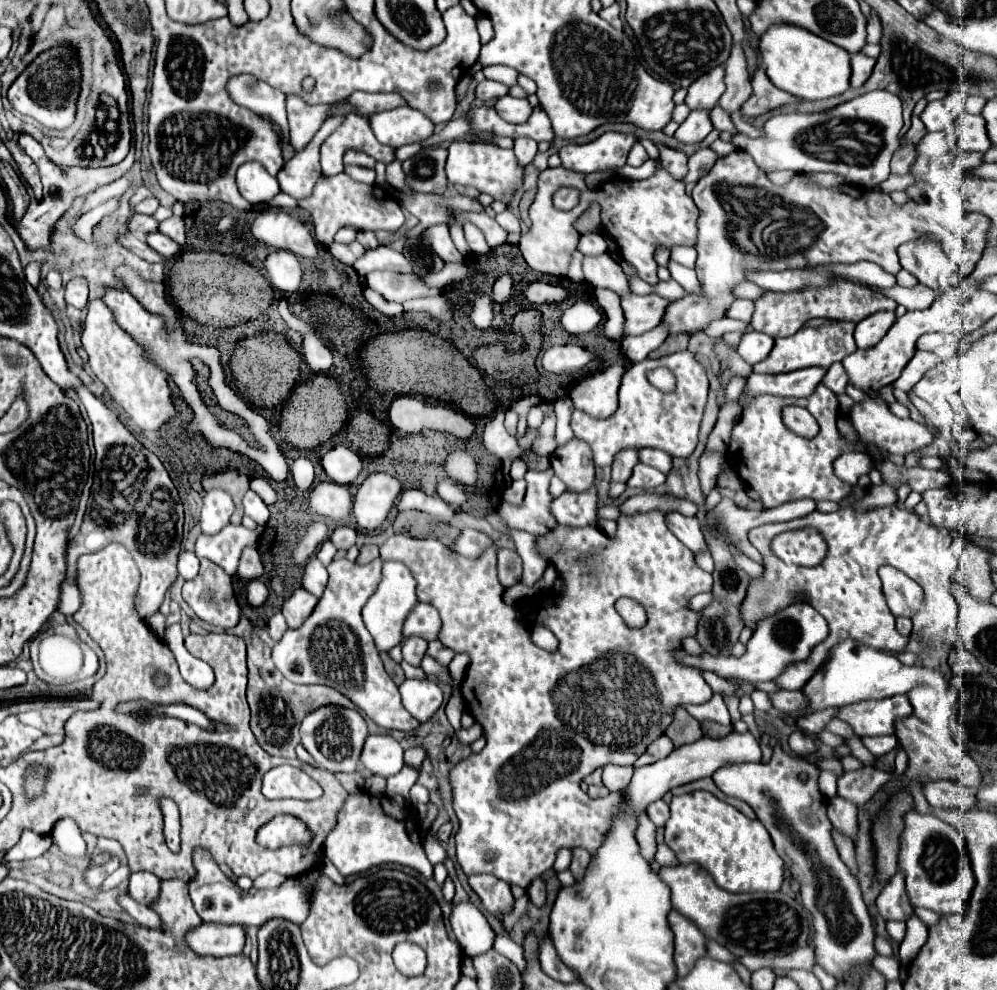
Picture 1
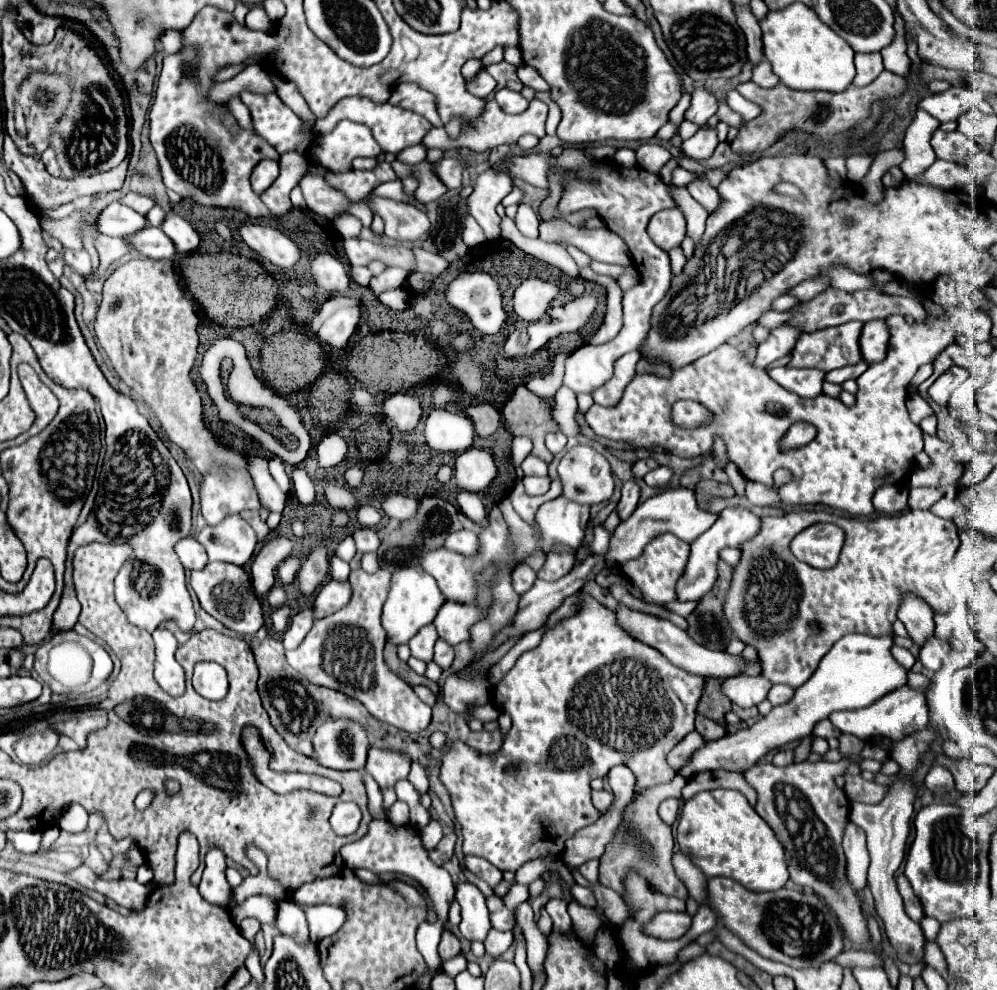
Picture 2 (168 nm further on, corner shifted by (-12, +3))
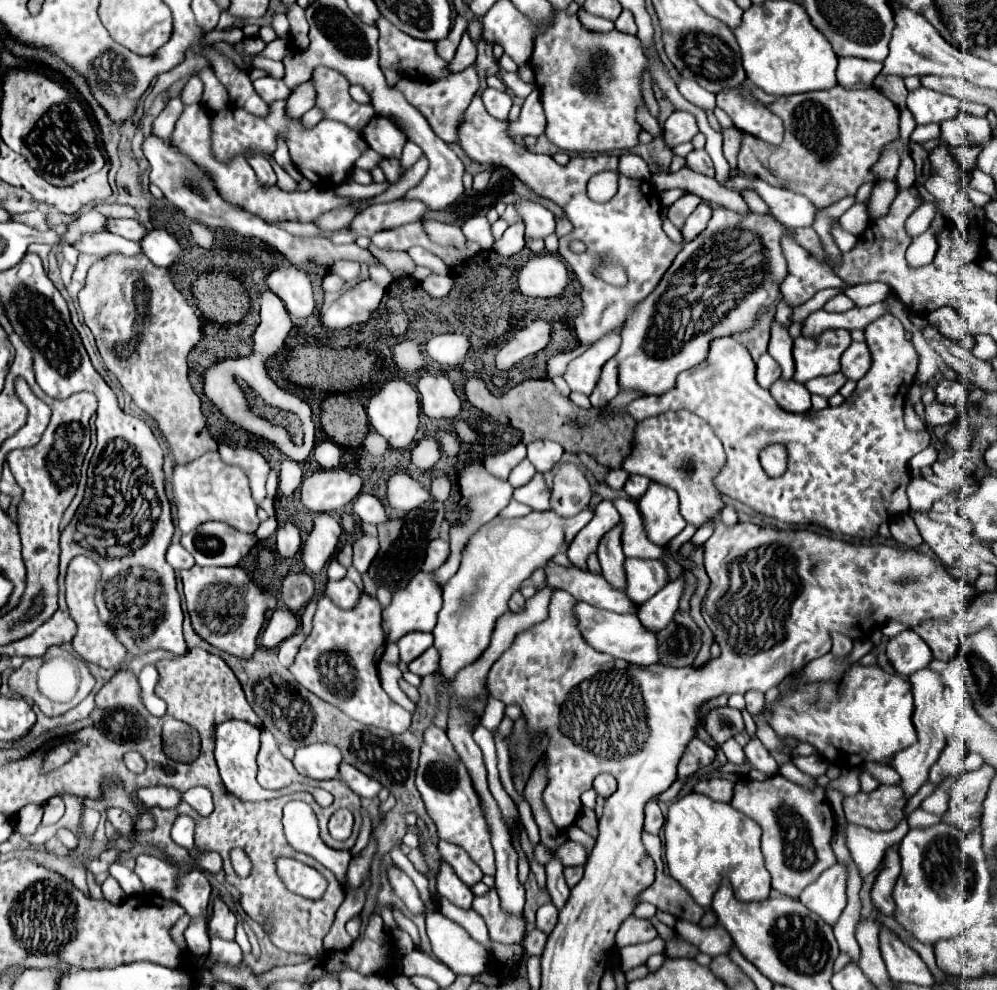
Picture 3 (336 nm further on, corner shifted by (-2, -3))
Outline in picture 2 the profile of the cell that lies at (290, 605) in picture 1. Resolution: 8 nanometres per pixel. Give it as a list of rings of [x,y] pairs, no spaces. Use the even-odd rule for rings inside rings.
[[[330,580],[328,584],[320,586],[320,590],[312,598],[314,620],[330,616],[332,612],[336,612],[344,604],[348,604],[348,600],[350,600],[350,584],[348,582]]]

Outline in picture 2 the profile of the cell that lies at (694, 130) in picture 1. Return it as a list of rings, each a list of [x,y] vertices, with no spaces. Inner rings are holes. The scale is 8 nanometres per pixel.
[[[704,124],[704,126],[698,128],[698,132],[696,132],[692,138],[688,138],[688,140],[682,142],[682,150],[684,150],[690,158],[702,160],[702,158],[708,158],[708,156],[714,152],[716,144],[718,144],[716,128]]]

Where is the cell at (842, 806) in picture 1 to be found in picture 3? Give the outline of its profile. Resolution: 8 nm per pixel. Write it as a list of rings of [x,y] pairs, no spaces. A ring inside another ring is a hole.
[[[842,864],[828,868],[814,884],[802,890],[798,900],[826,924],[834,926],[846,908],[846,868]]]

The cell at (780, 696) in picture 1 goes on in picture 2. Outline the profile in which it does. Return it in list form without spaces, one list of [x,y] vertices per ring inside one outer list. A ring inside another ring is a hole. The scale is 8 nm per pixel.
[[[776,684],[776,686],[772,686],[770,688],[770,692],[768,692],[768,700],[774,704],[774,706],[778,706],[778,704],[784,704],[784,702],[788,702],[792,696],[794,696],[794,688],[790,688],[790,686],[782,686],[782,684]]]

